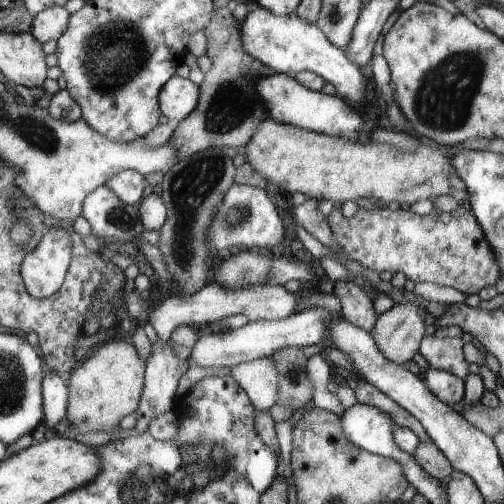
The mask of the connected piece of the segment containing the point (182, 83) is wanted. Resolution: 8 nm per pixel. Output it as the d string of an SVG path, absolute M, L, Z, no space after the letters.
M178 75L170 78L159 94L160 110L175 123L188 117L198 102L198 85Z

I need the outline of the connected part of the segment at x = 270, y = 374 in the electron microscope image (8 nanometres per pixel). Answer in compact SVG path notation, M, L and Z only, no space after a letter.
M272 358L254 359L238 366L231 366L229 370L231 377L247 391L248 398L256 406L256 410L266 412L277 404L278 370Z

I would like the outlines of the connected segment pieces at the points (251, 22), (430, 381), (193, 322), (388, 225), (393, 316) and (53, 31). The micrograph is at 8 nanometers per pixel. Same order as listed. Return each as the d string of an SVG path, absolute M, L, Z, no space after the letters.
M260 6L251 7L240 24L243 34L243 47L252 58L262 62L271 73L290 75L299 72L313 72L330 82L336 89L336 96L349 104L366 104L366 80L360 73L359 66L348 58L341 48L334 46L318 25L306 22L303 18L272 14Z
M428 368L425 380L423 380L428 387L428 390L446 406L460 407L465 392L465 380L460 380L454 374L446 372L445 370Z
M211 281L192 296L172 291L172 296L168 296L166 300L153 303L150 312L148 312L148 322L156 330L158 338L162 342L168 342L170 334L178 326L189 325L201 330L202 326L206 327L235 314L245 314L249 318L249 322L260 319L265 321L284 319L296 313L300 298L302 296L299 292L289 292L280 285L256 284L238 288L238 290L226 290L220 284Z
M459 206L451 212L433 210L428 215L419 215L410 211L408 207L397 210L385 208L367 210L358 207L356 213L349 218L337 212L329 220L330 228L336 237L338 246L343 247L343 252L350 255L351 260L356 260L370 270L391 272L393 275L402 272L406 278L417 282L432 282L440 286L452 287L464 294L478 294L486 286L494 286L502 276L502 270L495 262L494 252L484 234L483 227L471 210Z
M406 300L401 304L387 304L370 330L378 350L386 360L404 365L419 351L425 337L426 313L426 309Z
M54 5L33 15L29 33L41 44L50 40L58 40L67 32L71 14L65 7Z

